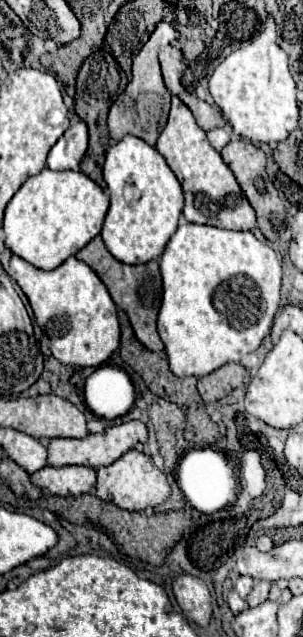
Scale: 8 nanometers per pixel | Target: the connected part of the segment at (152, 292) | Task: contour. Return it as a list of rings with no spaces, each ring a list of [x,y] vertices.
[[[96,236],[94,240],[90,240],[78,254],[76,254],[78,260],[86,262],[98,276],[100,280],[106,284],[112,300],[116,302],[118,308],[122,308],[128,318],[130,318],[130,324],[134,328],[134,334],[136,338],[152,352],[162,352],[164,350],[164,344],[156,332],[156,316],[158,316],[158,308],[160,308],[160,302],[162,302],[162,278],[160,278],[160,270],[158,270],[158,262],[156,260],[150,260],[148,264],[138,264],[138,266],[130,266],[130,264],[124,264],[120,260],[116,260],[104,246],[102,238]]]

